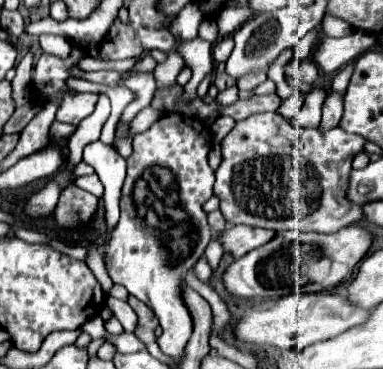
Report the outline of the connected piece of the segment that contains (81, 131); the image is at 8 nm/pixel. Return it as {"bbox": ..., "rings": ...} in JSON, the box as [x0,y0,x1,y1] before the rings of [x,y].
{"bbox":[54,93,110,183],"rings":[[[100,93],[100,99],[98,99],[94,113],[90,117],[86,117],[86,121],[82,121],[78,125],[78,131],[70,137],[70,141],[68,141],[68,163],[64,169],[60,169],[56,173],[56,177],[54,177],[56,181],[68,183],[68,175],[70,175],[72,167],[82,161],[82,149],[100,137],[100,129],[102,129],[104,121],[108,119],[108,115],[110,115],[110,99],[104,93]]]}

